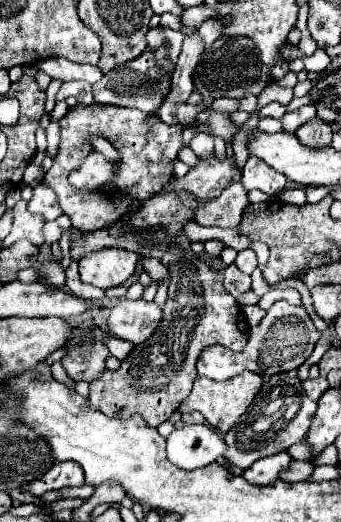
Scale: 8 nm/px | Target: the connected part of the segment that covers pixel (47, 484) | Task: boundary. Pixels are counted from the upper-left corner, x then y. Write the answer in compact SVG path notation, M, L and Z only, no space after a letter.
M58 462L54 464L40 480L34 480L28 484L28 494L42 496L48 490L60 490L64 486L82 486L84 484L84 472L74 462Z

